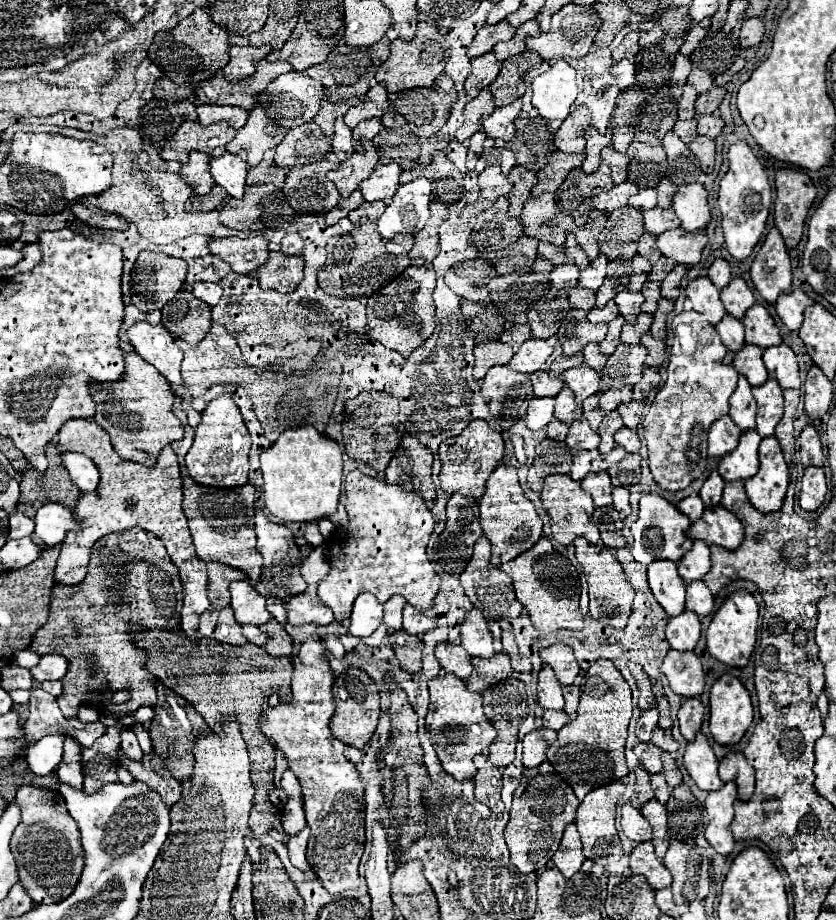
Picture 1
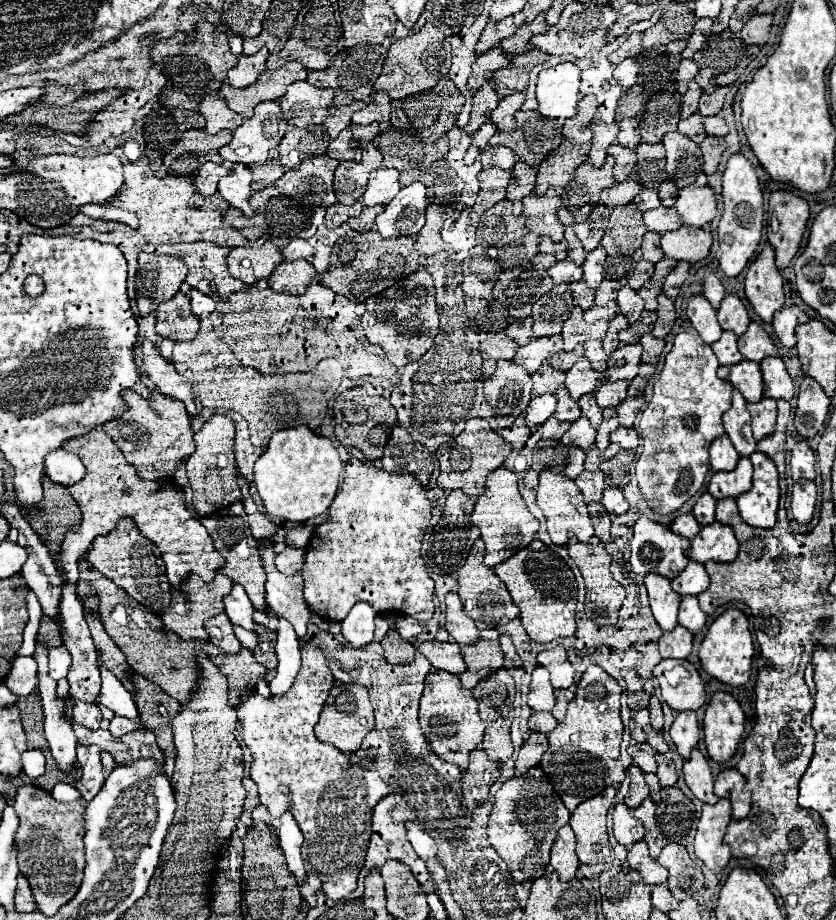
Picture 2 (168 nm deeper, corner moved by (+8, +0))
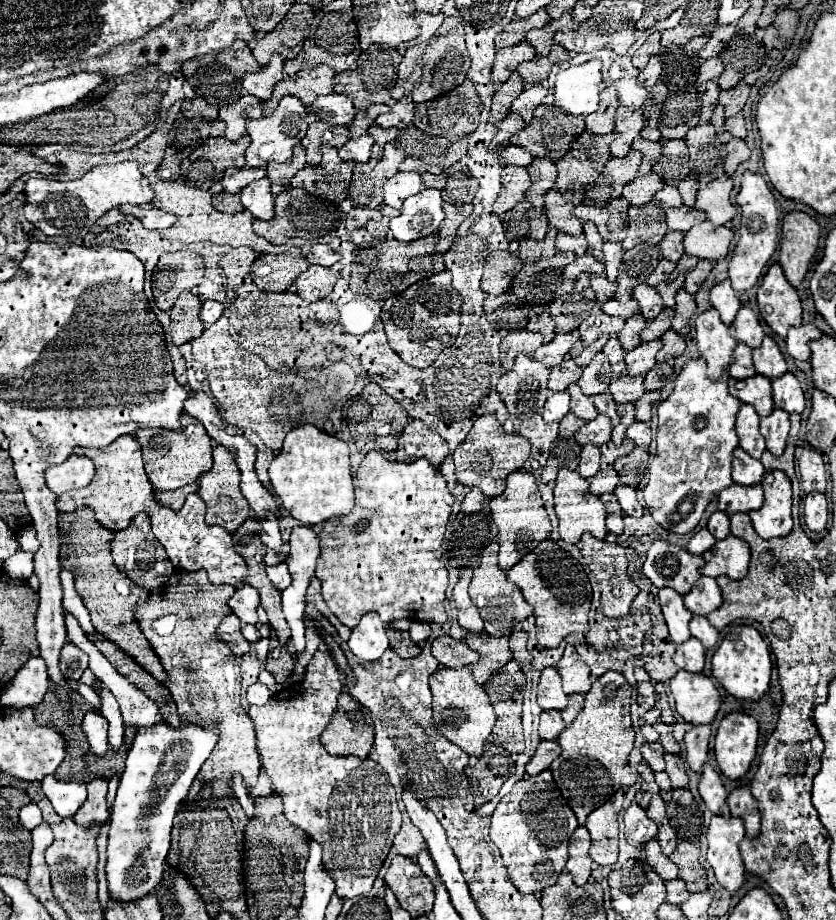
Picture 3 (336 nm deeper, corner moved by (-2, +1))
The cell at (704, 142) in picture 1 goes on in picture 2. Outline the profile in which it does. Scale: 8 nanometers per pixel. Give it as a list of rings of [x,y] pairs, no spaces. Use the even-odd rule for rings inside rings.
[[[709,135],[701,143],[701,151],[703,151],[703,169],[705,169],[707,175],[711,175],[711,173],[717,171],[719,161],[721,161],[721,155],[727,151],[727,143],[721,137],[711,137]]]

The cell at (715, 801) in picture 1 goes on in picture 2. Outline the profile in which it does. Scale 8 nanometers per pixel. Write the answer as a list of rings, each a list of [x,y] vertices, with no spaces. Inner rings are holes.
[[[719,799],[715,805],[703,805],[703,813],[695,835],[695,855],[715,873],[723,871],[731,859],[731,851],[723,845],[727,825],[731,821],[731,803]]]

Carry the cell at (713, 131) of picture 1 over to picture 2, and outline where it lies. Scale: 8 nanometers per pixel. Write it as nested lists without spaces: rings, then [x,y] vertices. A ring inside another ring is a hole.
[[[715,115],[715,117],[705,117],[705,129],[709,135],[715,135],[715,137],[725,137],[729,133],[729,127],[725,123],[723,117]]]

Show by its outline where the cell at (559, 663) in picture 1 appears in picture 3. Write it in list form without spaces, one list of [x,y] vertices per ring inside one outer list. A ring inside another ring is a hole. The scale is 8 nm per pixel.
[[[571,644],[565,646],[565,652],[557,664],[557,670],[563,678],[563,690],[567,694],[585,694],[591,688],[591,678],[589,678],[589,666],[577,656],[575,648]]]

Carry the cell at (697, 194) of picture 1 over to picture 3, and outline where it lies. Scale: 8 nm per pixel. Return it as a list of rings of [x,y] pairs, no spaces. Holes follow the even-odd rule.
[[[729,176],[717,178],[709,182],[705,188],[697,192],[695,208],[707,214],[707,220],[713,224],[725,224],[735,216],[735,208],[729,200],[729,194],[733,190],[733,180]]]

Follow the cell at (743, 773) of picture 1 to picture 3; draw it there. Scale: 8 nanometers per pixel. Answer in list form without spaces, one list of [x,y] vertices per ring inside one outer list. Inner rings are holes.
[[[739,786],[739,788],[735,788],[735,790],[727,796],[727,804],[729,804],[733,816],[743,818],[747,836],[759,834],[761,814],[759,814],[759,808],[757,808],[757,800],[755,800],[753,794],[749,792],[749,786]]]

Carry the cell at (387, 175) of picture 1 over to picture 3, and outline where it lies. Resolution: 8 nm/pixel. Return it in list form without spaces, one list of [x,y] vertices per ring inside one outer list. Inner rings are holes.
[[[397,172],[383,184],[383,204],[391,208],[401,208],[407,196],[417,194],[423,188],[417,172]]]

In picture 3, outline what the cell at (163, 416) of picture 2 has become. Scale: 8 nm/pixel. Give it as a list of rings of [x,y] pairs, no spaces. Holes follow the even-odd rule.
[[[181,414],[181,430],[167,428],[139,428],[135,432],[137,442],[143,450],[145,472],[155,490],[177,490],[185,484],[195,482],[203,472],[211,468],[211,438],[207,436],[203,424],[189,414]]]

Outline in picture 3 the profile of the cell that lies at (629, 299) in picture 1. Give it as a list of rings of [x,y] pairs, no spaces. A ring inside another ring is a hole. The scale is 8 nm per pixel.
[[[639,284],[633,288],[633,300],[639,302],[641,306],[641,314],[647,322],[655,320],[657,314],[661,312],[661,302],[659,302],[659,294],[655,288],[651,288],[649,284]]]

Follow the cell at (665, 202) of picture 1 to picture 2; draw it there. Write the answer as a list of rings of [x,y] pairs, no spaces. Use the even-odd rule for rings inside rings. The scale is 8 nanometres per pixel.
[[[665,181],[659,187],[659,197],[661,197],[661,201],[665,205],[673,205],[675,199],[677,199],[677,193],[679,193],[679,189],[677,189],[677,185],[673,181]]]

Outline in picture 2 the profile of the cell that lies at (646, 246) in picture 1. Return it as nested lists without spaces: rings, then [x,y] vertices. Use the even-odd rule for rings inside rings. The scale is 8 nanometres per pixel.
[[[647,231],[647,235],[643,237],[643,245],[641,245],[641,251],[643,251],[643,259],[651,261],[651,263],[657,263],[661,261],[665,255],[659,247],[659,239],[661,235],[659,233],[653,233],[653,231]]]

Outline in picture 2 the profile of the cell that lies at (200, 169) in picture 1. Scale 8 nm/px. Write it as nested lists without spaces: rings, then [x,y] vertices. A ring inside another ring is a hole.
[[[205,163],[203,169],[193,179],[193,185],[201,195],[213,195],[217,191],[217,183],[223,179],[223,175],[231,175],[231,165],[217,165],[217,163]]]

